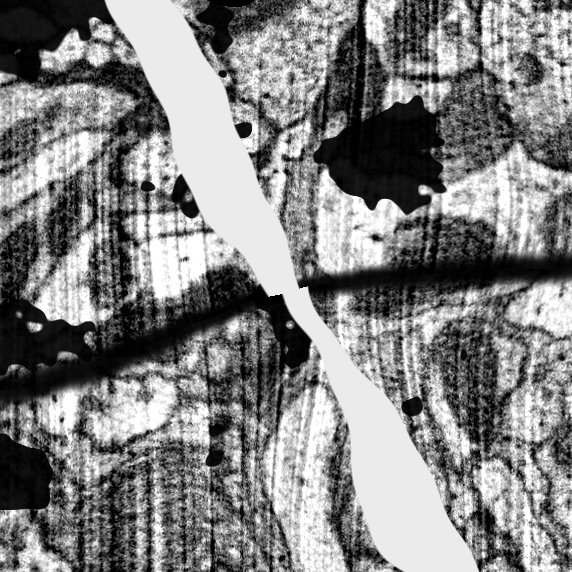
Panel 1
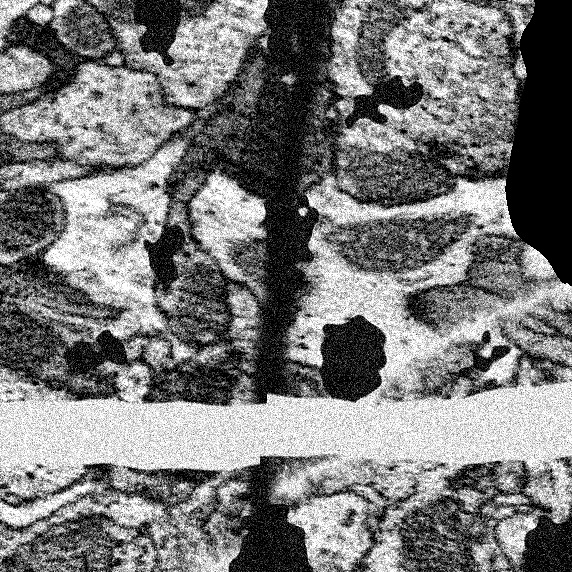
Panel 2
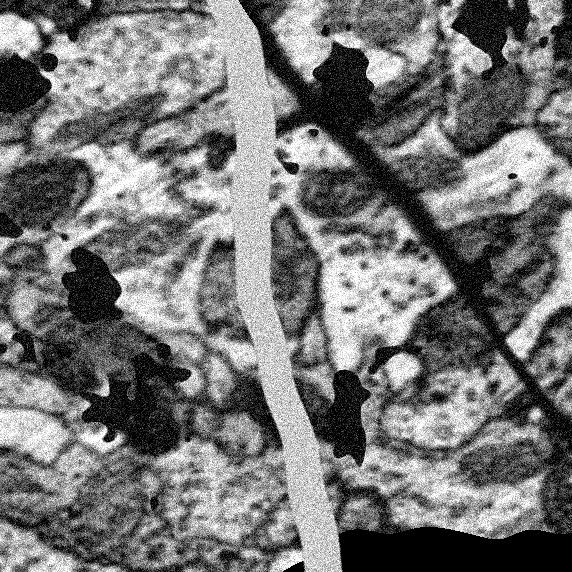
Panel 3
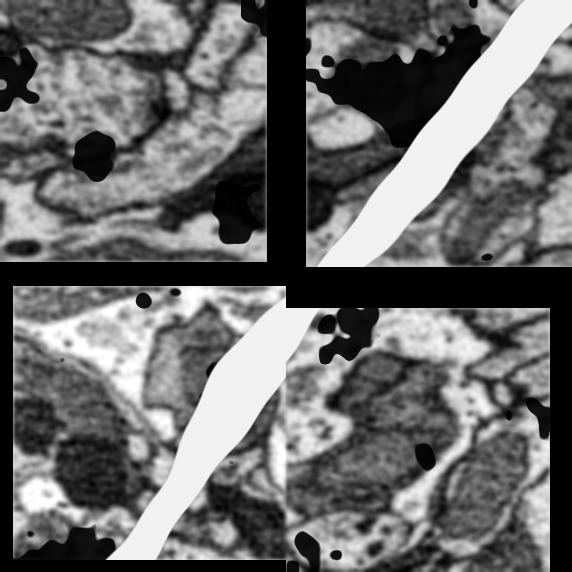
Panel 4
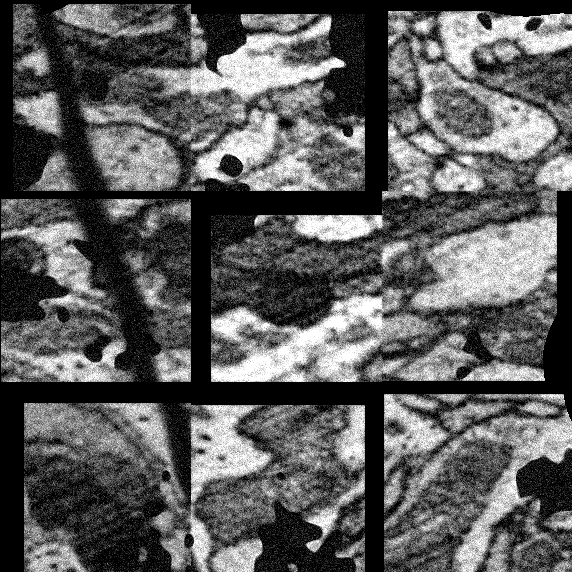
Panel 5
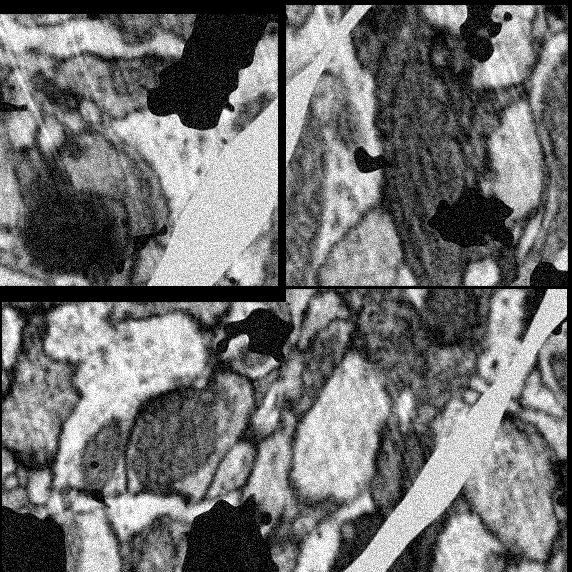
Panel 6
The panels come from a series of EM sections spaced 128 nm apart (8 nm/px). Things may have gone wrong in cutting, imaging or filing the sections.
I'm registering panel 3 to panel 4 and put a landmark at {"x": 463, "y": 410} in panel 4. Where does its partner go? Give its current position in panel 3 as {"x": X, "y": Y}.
{"x": 527, "y": 279}

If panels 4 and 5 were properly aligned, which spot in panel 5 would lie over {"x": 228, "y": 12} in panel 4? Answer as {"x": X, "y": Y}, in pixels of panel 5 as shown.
{"x": 241, "y": 96}

